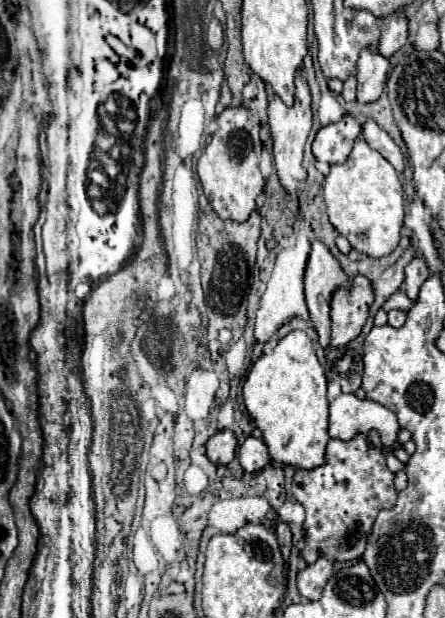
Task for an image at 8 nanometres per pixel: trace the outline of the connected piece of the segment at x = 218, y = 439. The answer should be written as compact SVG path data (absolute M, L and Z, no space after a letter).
M217 431L209 441L207 441L207 457L211 463L227 465L235 457L237 449L237 439L231 431Z

